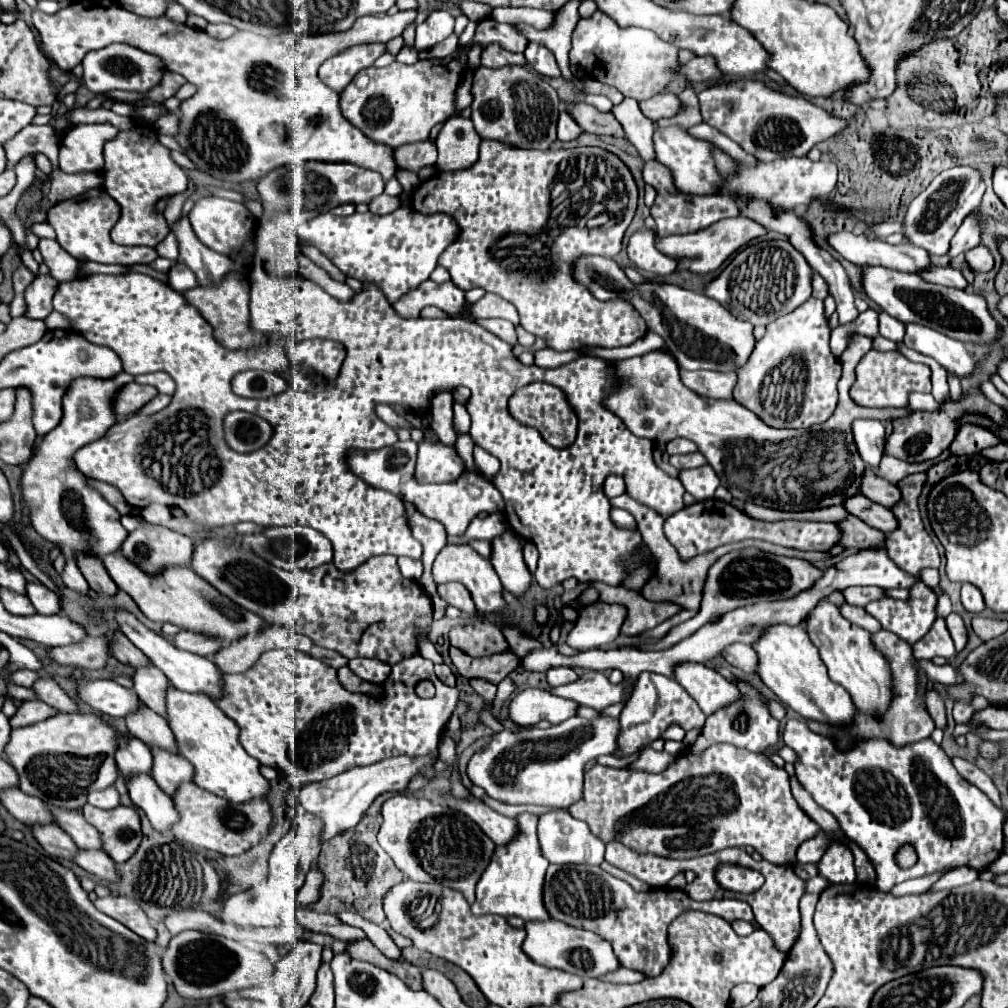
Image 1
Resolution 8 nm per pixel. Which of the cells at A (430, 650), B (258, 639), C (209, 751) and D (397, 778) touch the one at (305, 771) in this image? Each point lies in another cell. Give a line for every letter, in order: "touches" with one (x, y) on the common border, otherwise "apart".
A: touches (426, 658)
B: touches (250, 667)
C: touches (238, 733)
D: touches (366, 765)

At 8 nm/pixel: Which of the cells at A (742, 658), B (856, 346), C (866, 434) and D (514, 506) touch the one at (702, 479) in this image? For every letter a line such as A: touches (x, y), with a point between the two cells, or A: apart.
A: apart
B: touches (714, 471)
C: apart
D: touches (682, 484)

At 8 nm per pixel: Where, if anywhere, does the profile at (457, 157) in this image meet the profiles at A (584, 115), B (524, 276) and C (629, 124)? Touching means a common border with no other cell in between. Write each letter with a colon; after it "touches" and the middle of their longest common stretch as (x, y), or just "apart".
A: apart
B: touches (465, 167)
C: apart

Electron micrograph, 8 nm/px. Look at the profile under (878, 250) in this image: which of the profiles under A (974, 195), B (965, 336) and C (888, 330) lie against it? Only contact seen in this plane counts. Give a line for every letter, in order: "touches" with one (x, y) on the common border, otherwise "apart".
A: touches (920, 247)
B: touches (891, 268)
C: apart

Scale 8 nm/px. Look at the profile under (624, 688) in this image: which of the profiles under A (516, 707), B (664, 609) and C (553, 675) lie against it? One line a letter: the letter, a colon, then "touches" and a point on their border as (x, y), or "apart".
A: touches (562, 697)
B: apart
C: touches (566, 683)

